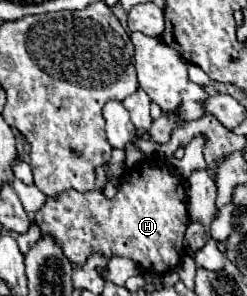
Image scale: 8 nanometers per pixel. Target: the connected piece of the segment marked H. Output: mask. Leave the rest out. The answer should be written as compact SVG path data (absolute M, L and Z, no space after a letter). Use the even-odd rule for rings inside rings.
M144 160L136 166L138 176L124 176L118 194L106 198L100 190L78 192L66 190L56 198L48 198L36 212L34 224L40 226L42 238L50 236L62 248L64 256L80 268L90 254L98 252L106 258L124 256L142 266L148 274L166 274L178 268L184 250L184 232L190 224L186 210L186 190L178 176L170 168L162 168L162 162ZM108 206L108 234L102 226Z

